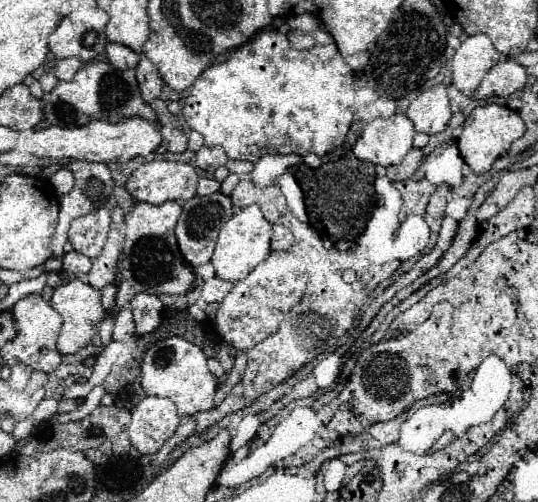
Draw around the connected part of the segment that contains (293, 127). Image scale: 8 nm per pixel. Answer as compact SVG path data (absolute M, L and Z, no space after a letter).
M262 29L252 41L238 45L228 61L204 69L194 81L182 113L188 125L204 137L208 147L224 147L230 159L258 161L264 153L316 153L322 157L340 147L352 127L356 115L354 71L334 43L294 49L284 33Z

